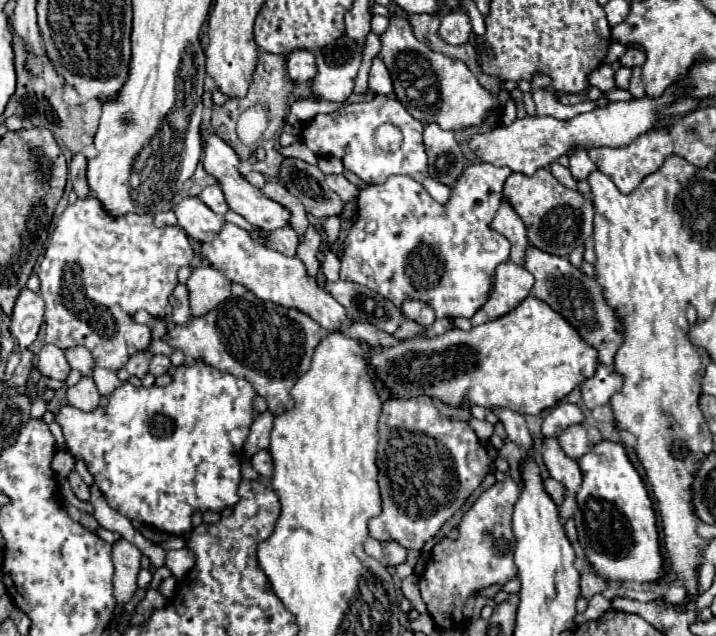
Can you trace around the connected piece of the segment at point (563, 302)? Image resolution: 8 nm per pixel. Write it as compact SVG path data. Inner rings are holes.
M533 246L527 248L525 268L535 276L535 284L531 296L549 304L555 312L559 312L581 336L587 344L591 344L599 354L599 364L613 366L613 356L621 346L621 322L615 316L615 310L607 306L603 292L595 278L587 278L579 268L575 268L567 258L559 258L547 252L541 252Z

